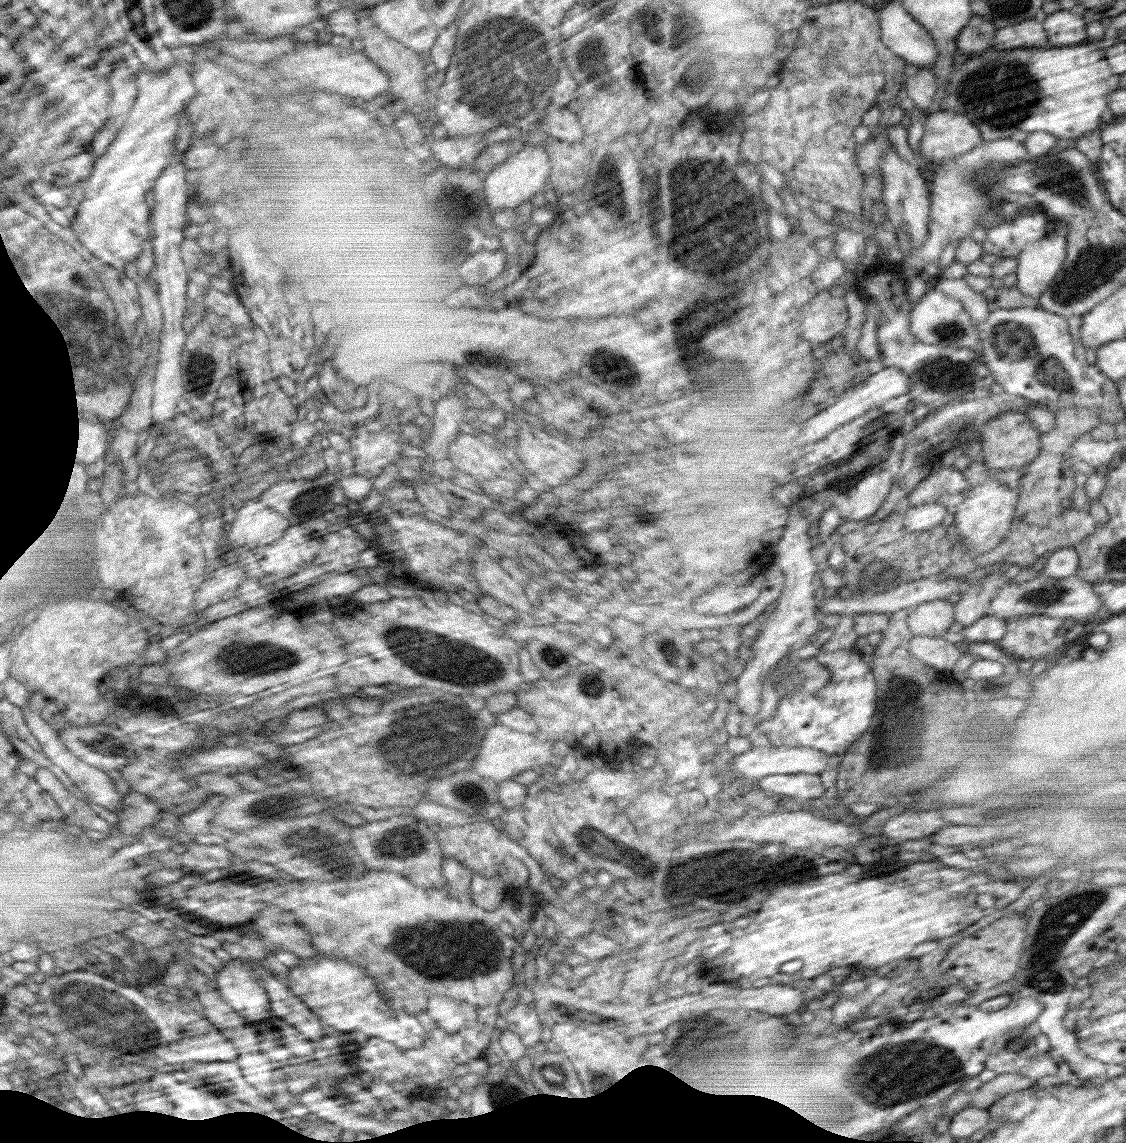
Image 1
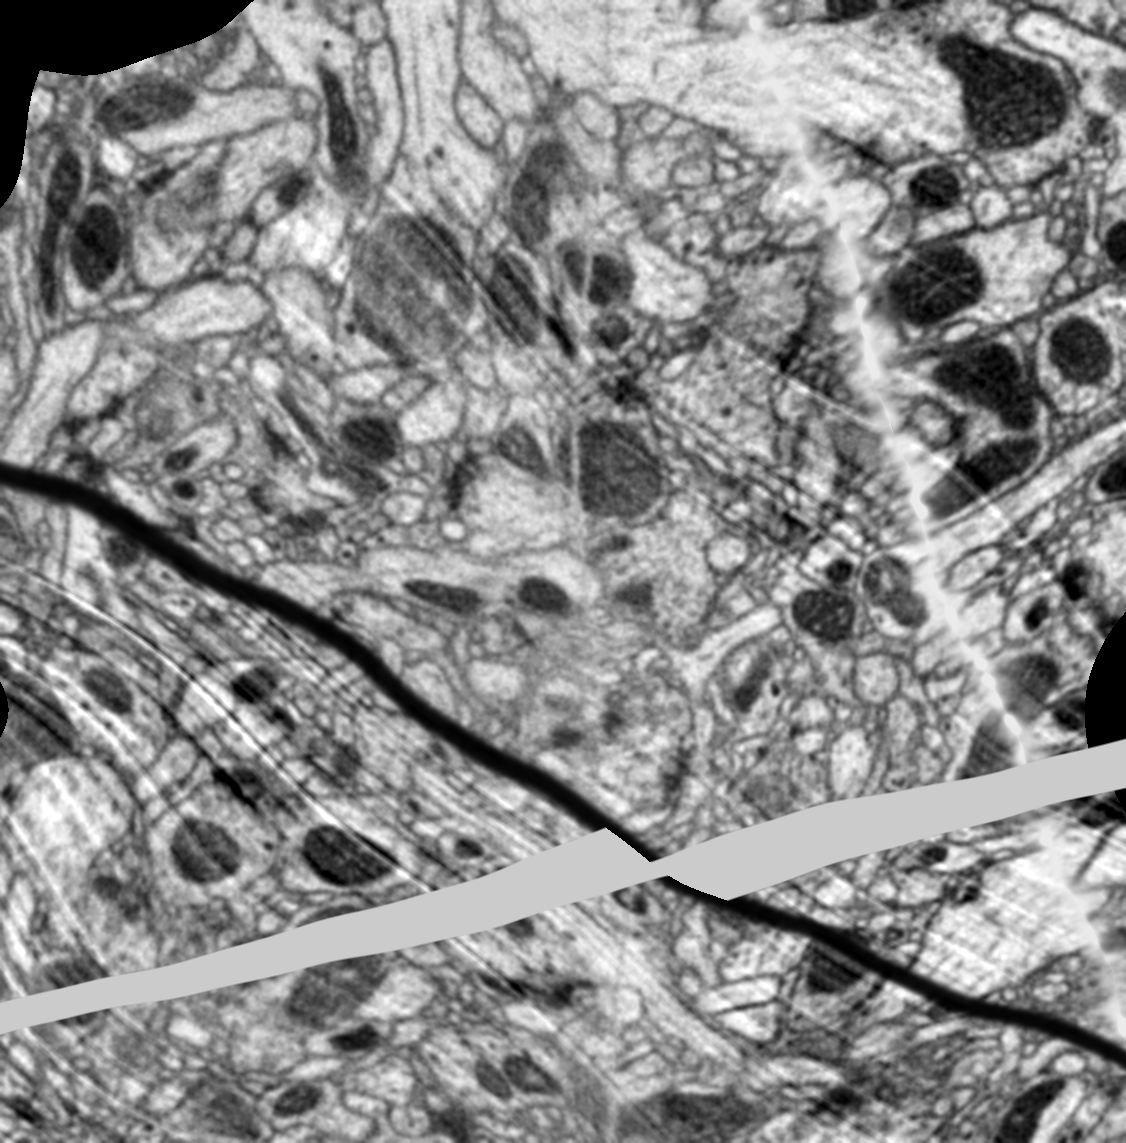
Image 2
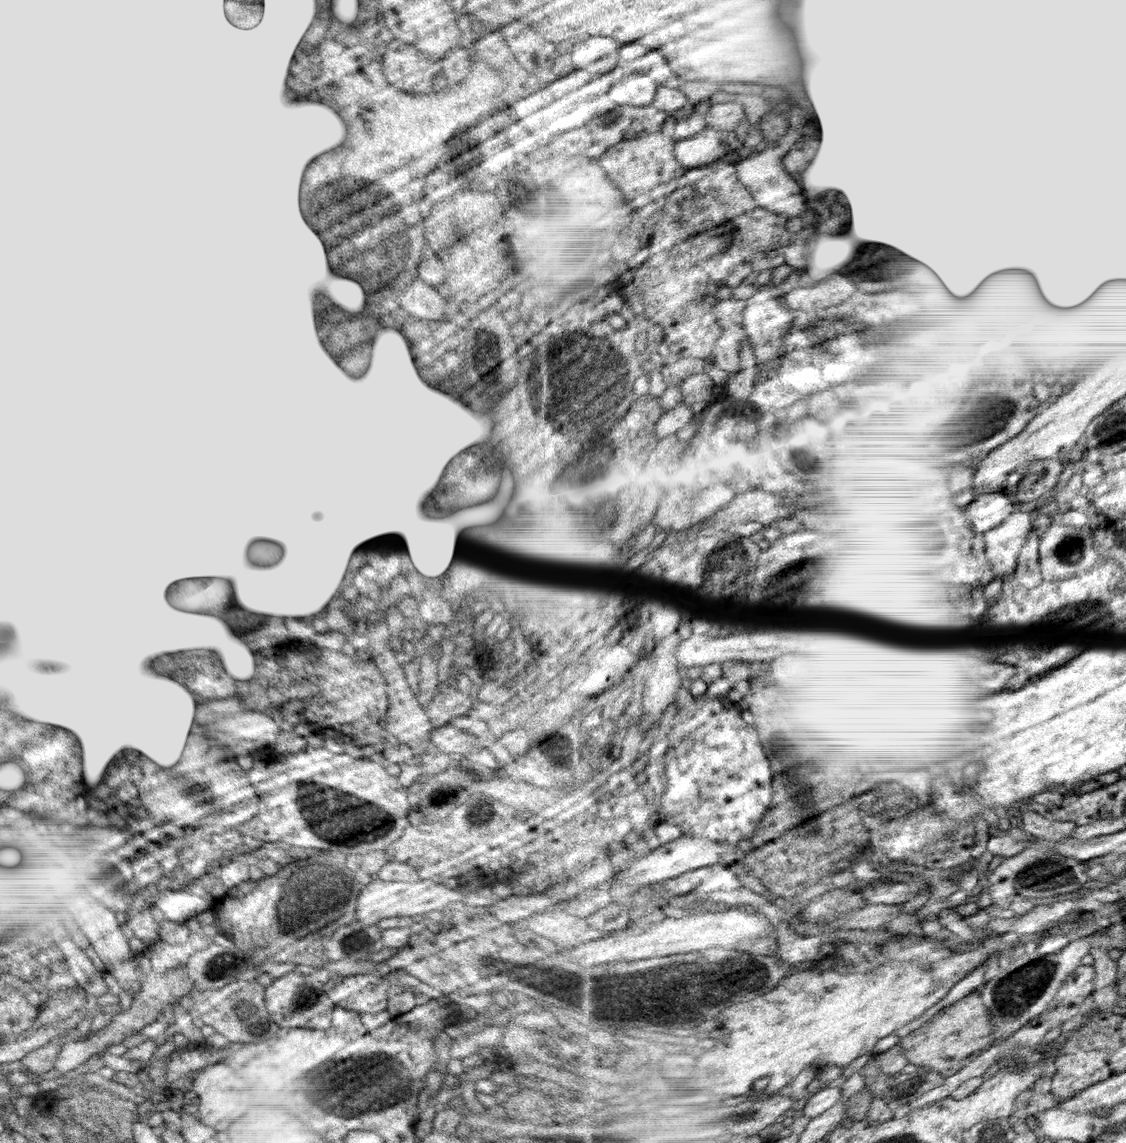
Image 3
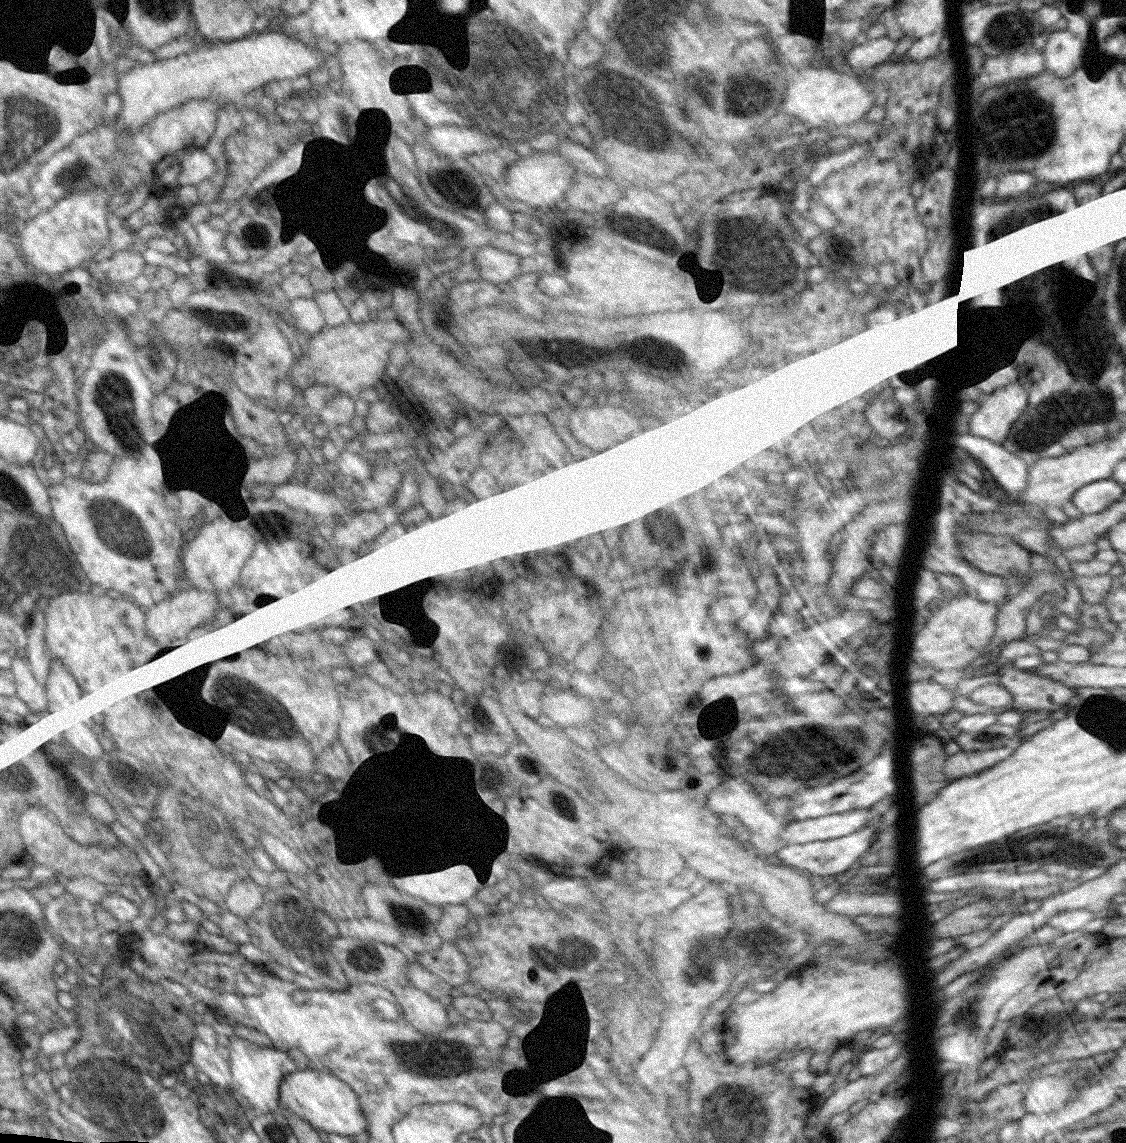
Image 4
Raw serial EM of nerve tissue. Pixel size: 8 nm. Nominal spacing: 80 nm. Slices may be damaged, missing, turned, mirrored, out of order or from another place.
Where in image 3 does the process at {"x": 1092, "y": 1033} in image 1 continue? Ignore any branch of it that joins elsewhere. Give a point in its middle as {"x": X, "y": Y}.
{"x": 1125, "y": 1087}

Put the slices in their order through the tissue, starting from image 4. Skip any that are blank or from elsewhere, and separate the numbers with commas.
4, 2, 1, 3

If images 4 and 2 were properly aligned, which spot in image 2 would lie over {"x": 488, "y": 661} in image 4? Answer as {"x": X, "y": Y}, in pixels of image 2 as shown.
{"x": 425, "y": 764}

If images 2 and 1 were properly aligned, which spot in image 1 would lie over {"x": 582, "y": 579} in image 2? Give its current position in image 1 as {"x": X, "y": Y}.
{"x": 665, "y": 357}

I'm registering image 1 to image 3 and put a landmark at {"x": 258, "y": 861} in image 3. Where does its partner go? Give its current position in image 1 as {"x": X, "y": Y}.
{"x": 344, "y": 704}

